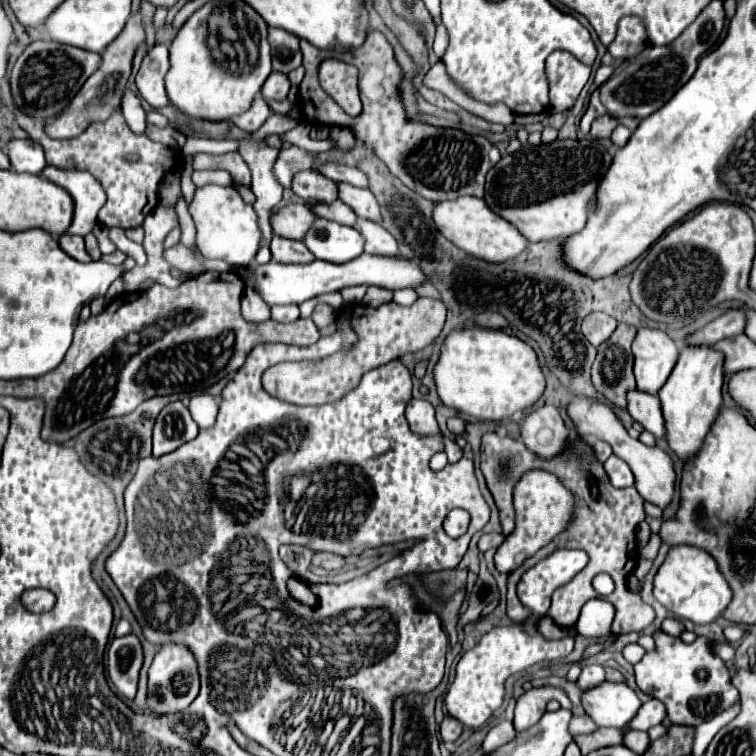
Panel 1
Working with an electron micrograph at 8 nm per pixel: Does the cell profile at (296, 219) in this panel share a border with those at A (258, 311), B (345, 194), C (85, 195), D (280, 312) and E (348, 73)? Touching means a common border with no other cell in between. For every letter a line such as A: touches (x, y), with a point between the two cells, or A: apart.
A: apart
B: apart
C: apart
D: apart
E: apart

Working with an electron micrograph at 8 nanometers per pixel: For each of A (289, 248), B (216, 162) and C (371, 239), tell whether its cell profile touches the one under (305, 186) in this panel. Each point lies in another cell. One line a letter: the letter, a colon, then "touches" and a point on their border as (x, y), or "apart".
A: apart
B: apart
C: apart

